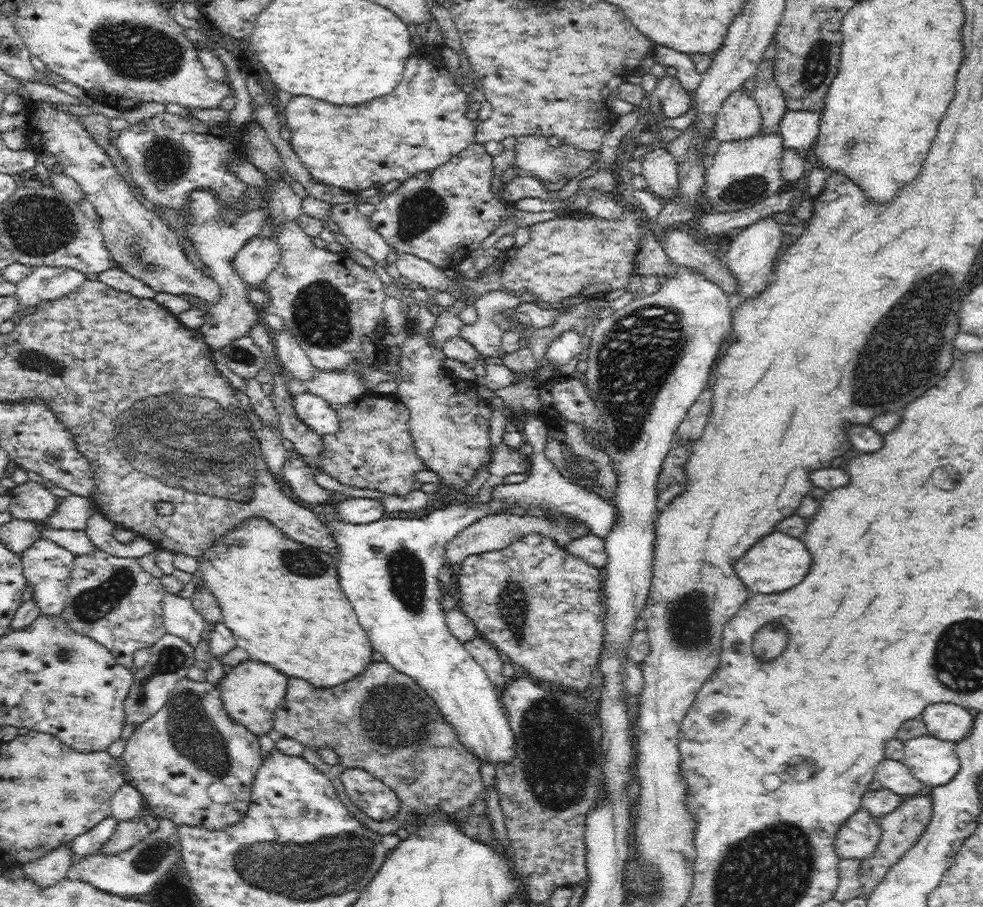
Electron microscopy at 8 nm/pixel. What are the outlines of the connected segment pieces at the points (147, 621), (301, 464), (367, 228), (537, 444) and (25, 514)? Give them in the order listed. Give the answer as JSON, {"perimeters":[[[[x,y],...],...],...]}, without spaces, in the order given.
{"perimeters":[[[[98,548],[92,555],[78,556],[75,558],[68,591],[68,601],[60,614],[61,618],[64,618],[73,632],[88,636],[108,648],[110,653],[116,657],[116,663],[122,667],[132,668],[136,650],[151,647],[167,634],[162,608],[167,590],[161,584],[160,578],[156,580],[144,572],[138,563],[138,558],[118,558]]],[[[292,452],[283,466],[283,476],[289,482],[292,493],[316,508],[340,498],[330,490],[320,487],[312,470],[310,461],[307,466],[307,460],[302,455]]],[[[353,201],[332,205],[330,220],[340,227],[341,233],[348,238],[353,248],[372,257],[376,263],[388,265],[386,258],[392,248],[382,235],[372,228],[369,217],[358,212],[357,205],[358,203]]],[[[542,417],[527,418],[522,430],[524,432],[526,443],[533,446],[533,453],[529,459],[529,476],[520,483],[514,483],[512,486],[504,483],[495,486],[492,489],[491,497],[493,500],[500,502],[515,502],[517,506],[523,509],[540,508],[546,514],[552,514],[554,517],[562,517],[577,519],[589,528],[589,531],[600,538],[605,536],[612,530],[613,524],[617,519],[617,510],[611,500],[602,498],[597,493],[593,493],[570,479],[564,477],[554,464],[544,455],[546,440],[549,437],[549,430],[546,427],[546,421]]],[[[26,481],[7,492],[10,497],[9,511],[14,519],[45,523],[52,516],[60,501],[49,487],[38,482]]]]}

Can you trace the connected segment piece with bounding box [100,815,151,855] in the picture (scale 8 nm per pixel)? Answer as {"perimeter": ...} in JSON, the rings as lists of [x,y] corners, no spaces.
{"perimeter":[[[144,815],[132,820],[123,820],[118,822],[116,832],[102,846],[102,853],[106,855],[118,854],[136,846],[138,842],[146,839],[151,834],[151,829],[144,819]]]}

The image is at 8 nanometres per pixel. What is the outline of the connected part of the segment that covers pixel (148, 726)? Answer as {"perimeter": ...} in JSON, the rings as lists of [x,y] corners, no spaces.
{"perimeter":[[[188,678],[180,679],[175,685],[167,704],[136,727],[127,739],[121,766],[127,781],[140,791],[151,815],[170,819],[176,825],[222,830],[242,820],[248,810],[252,785],[263,761],[259,737],[230,719],[217,685]]]}

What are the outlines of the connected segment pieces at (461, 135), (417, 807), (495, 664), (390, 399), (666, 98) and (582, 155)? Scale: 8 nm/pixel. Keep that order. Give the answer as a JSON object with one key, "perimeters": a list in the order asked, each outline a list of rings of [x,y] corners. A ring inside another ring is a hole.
{"perimeters":[[[[442,46],[436,47],[438,54],[434,58],[425,58],[416,53],[410,56],[406,62],[403,78],[400,80],[400,86],[386,96],[381,96],[374,100],[370,100],[358,106],[334,106],[334,104],[326,102],[326,100],[314,100],[310,96],[294,96],[286,104],[286,118],[288,119],[289,130],[291,131],[291,146],[295,154],[299,157],[300,162],[310,171],[310,174],[326,184],[345,188],[348,190],[366,190],[366,188],[380,188],[392,180],[404,182],[410,176],[414,176],[417,172],[433,171],[441,164],[450,161],[454,156],[463,152],[470,144],[476,142],[476,126],[472,122],[472,116],[469,113],[470,96],[462,90],[457,74],[448,71],[444,57],[442,58]]],[[[372,661],[364,672],[332,688],[317,688],[306,679],[289,677],[285,700],[276,709],[273,718],[273,729],[280,732],[283,737],[296,739],[302,743],[304,746],[302,756],[332,782],[340,801],[350,813],[365,827],[380,836],[395,834],[397,830],[404,828],[406,823],[416,824],[416,827],[419,827],[432,811],[446,813],[450,819],[454,819],[484,792],[480,775],[482,761],[460,742],[456,731],[446,721],[432,696],[428,696],[412,677],[396,670],[386,661]],[[326,746],[338,754],[337,764],[329,765],[320,759],[318,748]],[[348,768],[364,769],[397,794],[400,806],[394,820],[374,820],[361,812],[362,810],[350,800],[340,779],[342,770]],[[412,812],[417,812],[416,821]]],[[[473,636],[464,643],[472,658],[485,670],[492,685],[500,692],[510,682],[510,679],[502,675],[502,658],[498,654],[498,649],[484,637]]],[[[368,391],[352,402],[340,405],[335,411],[338,413],[340,428],[322,435],[323,449],[312,460],[314,467],[346,486],[375,488],[390,495],[406,496],[412,490],[416,472],[426,469],[411,437],[409,408],[397,396],[377,395]]],[[[664,76],[657,80],[657,88],[653,92],[660,99],[662,112],[673,119],[687,113],[693,107],[693,93],[686,91],[675,76]]],[[[525,135],[516,137],[516,145],[514,151],[516,164],[518,167],[525,170],[531,177],[536,177],[540,181],[548,185],[555,185],[559,187],[565,184],[568,178],[579,176],[582,170],[590,168],[599,158],[599,152],[587,152],[586,150],[579,150],[574,146],[563,144],[558,148],[553,148],[548,145],[546,137],[539,135]]]]}

